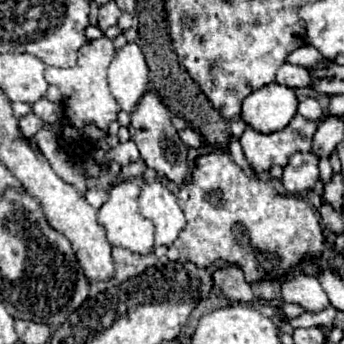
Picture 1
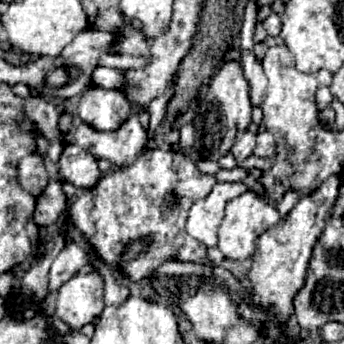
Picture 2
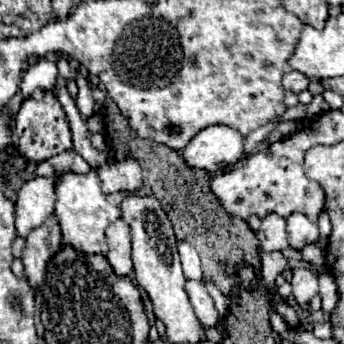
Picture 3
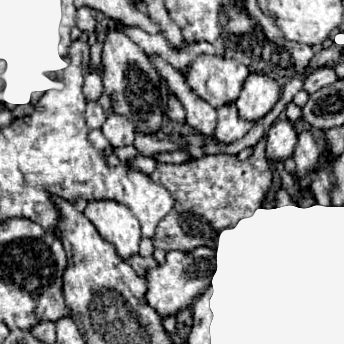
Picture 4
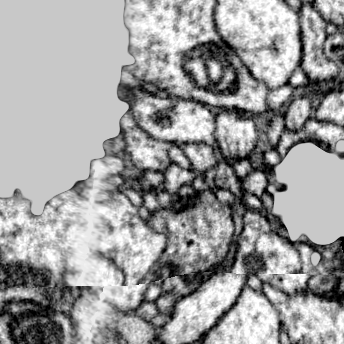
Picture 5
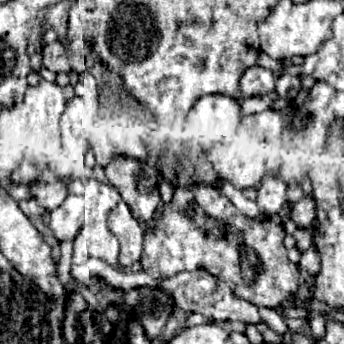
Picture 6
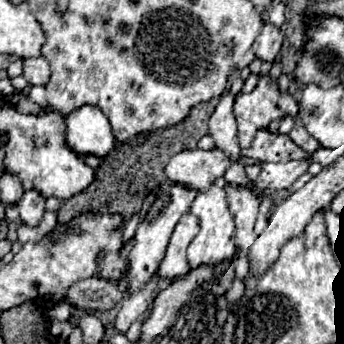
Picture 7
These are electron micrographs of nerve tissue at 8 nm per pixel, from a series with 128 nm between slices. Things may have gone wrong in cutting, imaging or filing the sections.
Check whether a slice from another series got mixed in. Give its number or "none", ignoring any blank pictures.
none

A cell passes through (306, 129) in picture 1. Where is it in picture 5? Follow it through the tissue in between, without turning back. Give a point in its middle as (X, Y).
(203, 157)

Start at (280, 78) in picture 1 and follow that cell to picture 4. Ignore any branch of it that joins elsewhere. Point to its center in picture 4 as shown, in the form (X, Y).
(219, 82)

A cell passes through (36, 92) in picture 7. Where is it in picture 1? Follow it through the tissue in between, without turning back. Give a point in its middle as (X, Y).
(310, 108)

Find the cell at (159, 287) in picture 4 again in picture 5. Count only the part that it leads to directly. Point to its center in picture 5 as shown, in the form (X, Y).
(197, 312)

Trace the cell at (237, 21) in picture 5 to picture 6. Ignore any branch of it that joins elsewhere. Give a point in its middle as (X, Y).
(293, 30)

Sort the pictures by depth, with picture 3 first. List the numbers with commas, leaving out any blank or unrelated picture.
3, 7, 6, 1, 2, 4, 5

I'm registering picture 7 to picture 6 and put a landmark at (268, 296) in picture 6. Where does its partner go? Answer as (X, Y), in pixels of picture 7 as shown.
(30, 290)

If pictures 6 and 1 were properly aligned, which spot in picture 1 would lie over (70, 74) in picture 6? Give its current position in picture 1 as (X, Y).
(121, 26)

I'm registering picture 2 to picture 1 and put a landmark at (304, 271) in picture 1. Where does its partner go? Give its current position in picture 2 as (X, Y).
(75, 273)

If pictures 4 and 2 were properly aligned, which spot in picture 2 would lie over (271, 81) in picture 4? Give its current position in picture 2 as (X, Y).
(84, 93)

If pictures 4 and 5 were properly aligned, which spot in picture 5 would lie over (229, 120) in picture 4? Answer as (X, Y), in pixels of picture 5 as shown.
(203, 153)

